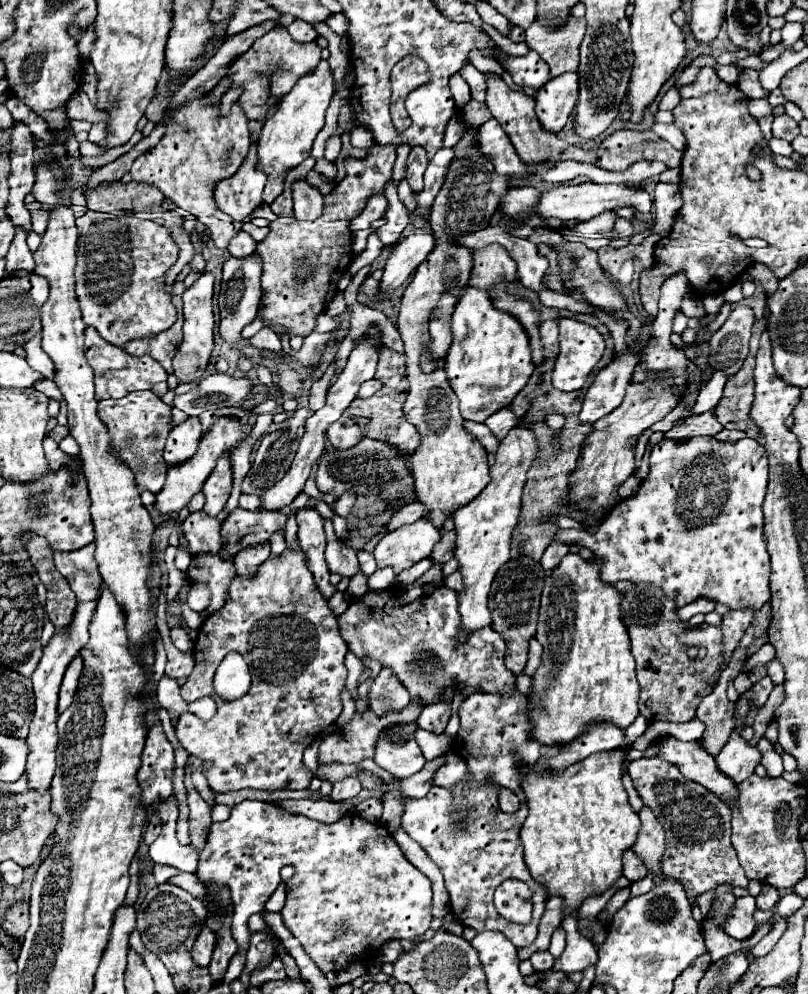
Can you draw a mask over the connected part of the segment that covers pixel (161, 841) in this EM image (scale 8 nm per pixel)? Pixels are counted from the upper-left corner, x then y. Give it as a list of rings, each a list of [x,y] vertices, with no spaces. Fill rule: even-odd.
[[[174,799],[162,803],[160,807],[162,819],[162,833],[150,845],[150,857],[154,863],[176,867],[178,871],[194,873],[198,865],[198,853],[190,845],[180,845],[176,839],[176,819],[178,819],[178,805]]]

